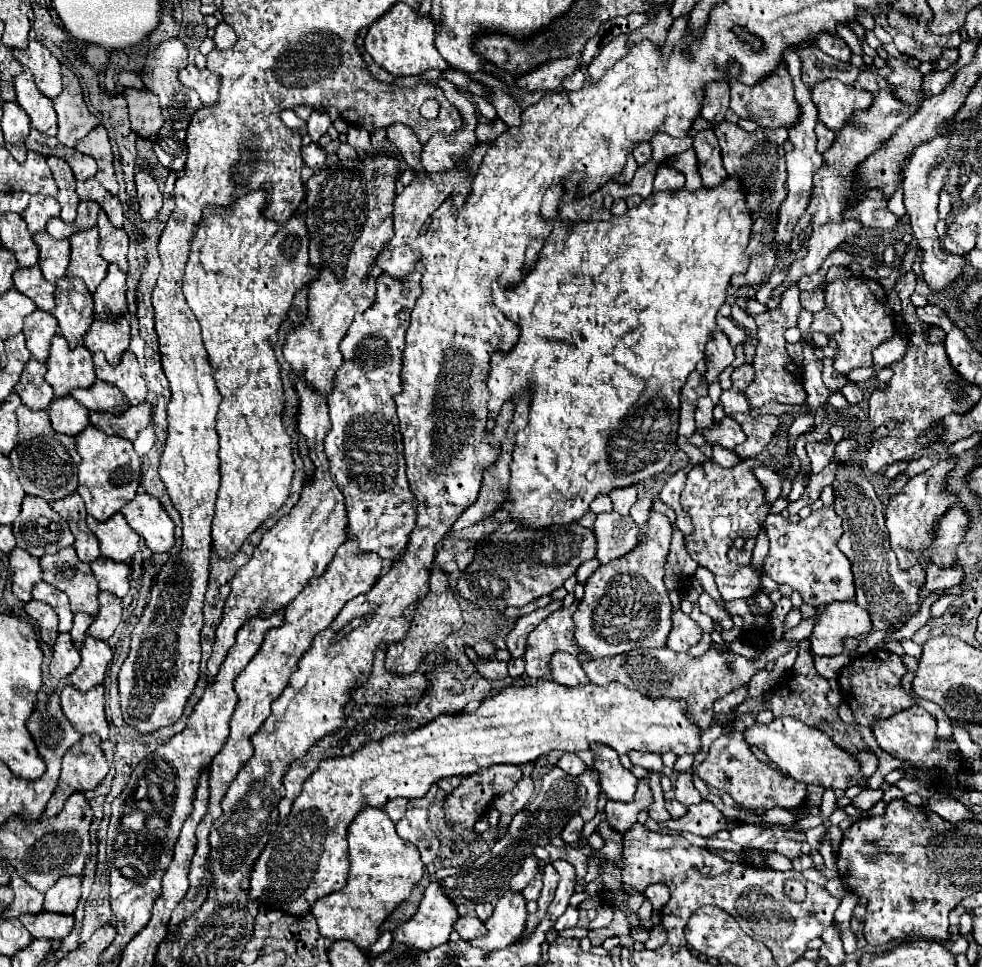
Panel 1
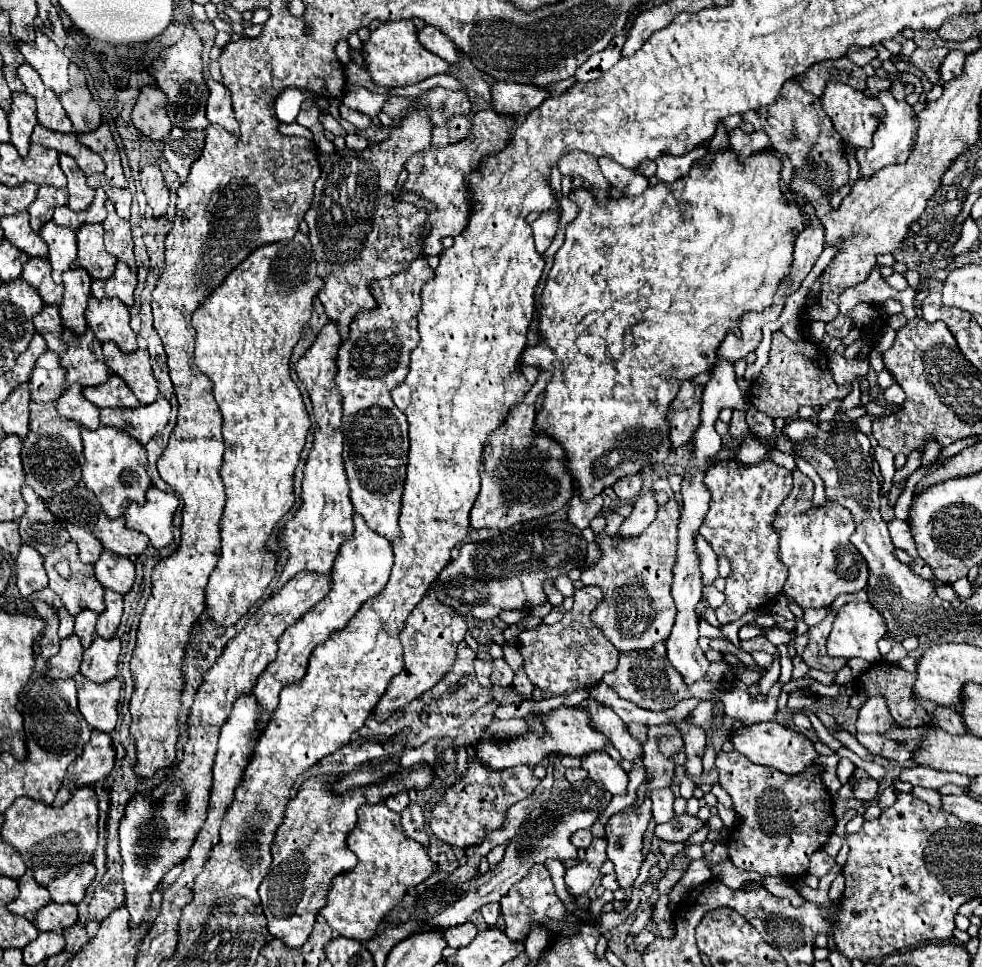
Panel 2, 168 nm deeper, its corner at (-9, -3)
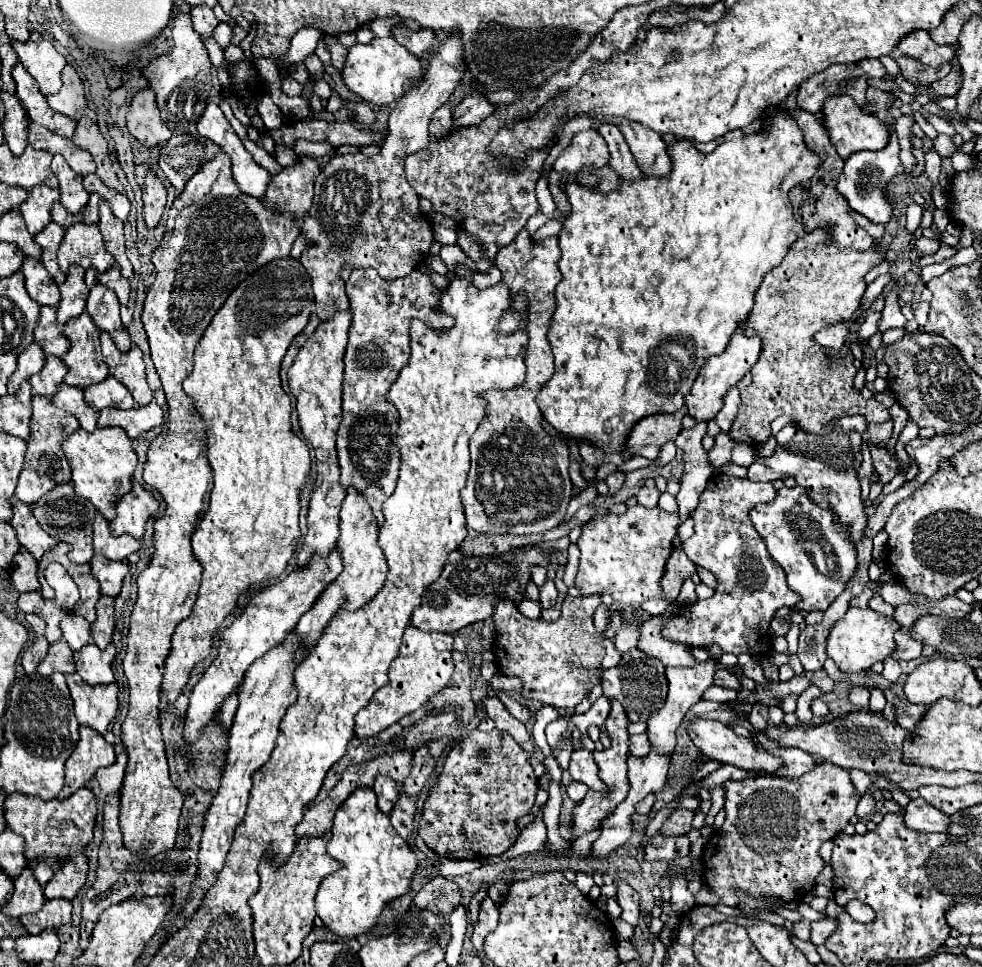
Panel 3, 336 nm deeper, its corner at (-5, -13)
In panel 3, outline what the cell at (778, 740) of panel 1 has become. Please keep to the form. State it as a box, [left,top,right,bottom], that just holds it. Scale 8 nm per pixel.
[686,717,782,773]

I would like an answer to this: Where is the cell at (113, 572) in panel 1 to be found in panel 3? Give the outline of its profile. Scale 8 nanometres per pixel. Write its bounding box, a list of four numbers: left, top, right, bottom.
[90,555,128,597]

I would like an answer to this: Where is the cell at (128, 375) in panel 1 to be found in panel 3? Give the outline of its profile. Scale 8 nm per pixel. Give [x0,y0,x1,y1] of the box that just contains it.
[100,333,152,405]

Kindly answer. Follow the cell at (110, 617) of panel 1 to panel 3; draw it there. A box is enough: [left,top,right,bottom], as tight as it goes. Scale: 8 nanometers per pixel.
[90,595,114,649]

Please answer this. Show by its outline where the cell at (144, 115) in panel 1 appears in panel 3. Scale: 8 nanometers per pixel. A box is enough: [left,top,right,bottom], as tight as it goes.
[128,89,172,147]

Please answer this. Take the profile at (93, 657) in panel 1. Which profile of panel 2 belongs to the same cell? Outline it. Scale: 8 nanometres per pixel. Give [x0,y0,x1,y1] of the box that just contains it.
[80,637,120,683]

